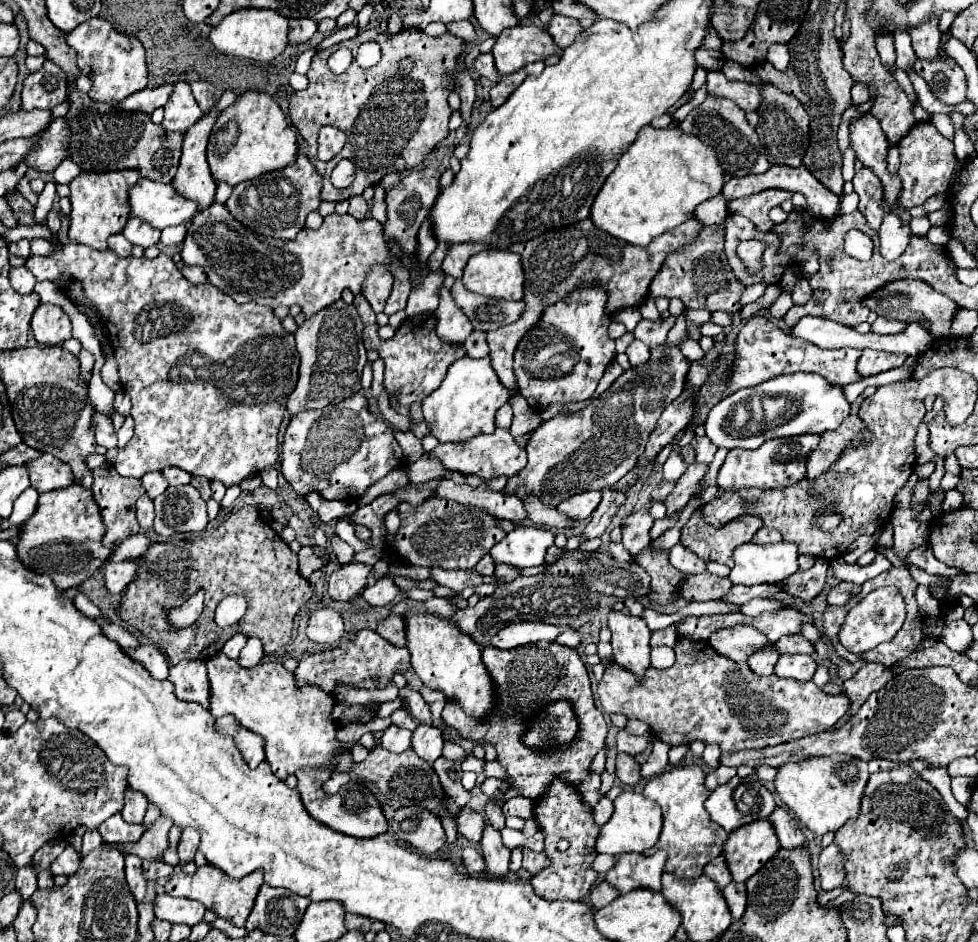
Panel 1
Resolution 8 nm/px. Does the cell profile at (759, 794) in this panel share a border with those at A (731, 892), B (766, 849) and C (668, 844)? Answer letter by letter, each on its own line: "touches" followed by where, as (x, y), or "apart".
A: apart
B: touches (747, 824)
C: touches (711, 817)

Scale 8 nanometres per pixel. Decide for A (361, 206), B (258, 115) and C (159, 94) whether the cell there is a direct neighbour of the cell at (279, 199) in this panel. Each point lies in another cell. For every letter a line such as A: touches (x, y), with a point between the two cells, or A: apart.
A: apart
B: touches (270, 171)
C: apart

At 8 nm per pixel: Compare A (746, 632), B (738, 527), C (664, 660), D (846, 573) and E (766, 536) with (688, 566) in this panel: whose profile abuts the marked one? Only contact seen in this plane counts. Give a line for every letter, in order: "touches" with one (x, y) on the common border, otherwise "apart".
A: apart
B: touches (693, 552)
C: apart
D: apart
E: apart

